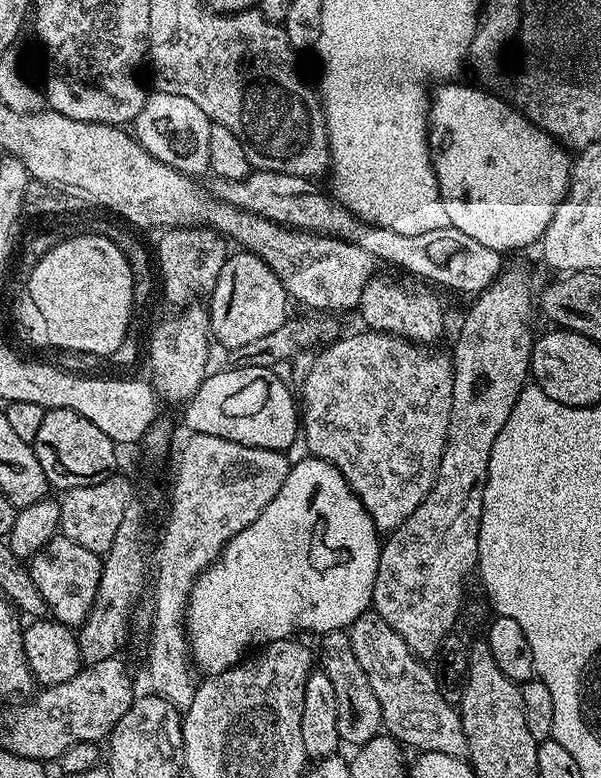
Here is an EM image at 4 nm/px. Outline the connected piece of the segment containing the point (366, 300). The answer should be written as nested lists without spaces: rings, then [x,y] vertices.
[[[372,279],[366,290],[362,290],[358,315],[364,319],[363,327],[374,332],[388,332],[392,336],[400,336],[421,346],[435,345],[432,343],[446,332],[444,324],[446,308],[445,305],[440,305],[439,298],[432,294],[433,289],[428,286],[407,288],[396,280],[380,279]]]

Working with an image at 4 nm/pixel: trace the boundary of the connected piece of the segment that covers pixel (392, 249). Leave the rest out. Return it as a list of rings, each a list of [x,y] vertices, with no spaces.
[[[253,170],[241,180],[212,176],[209,181],[206,187],[215,200],[258,214],[275,224],[283,224],[285,228],[315,232],[321,236],[335,236],[338,240],[357,244],[362,246],[362,250],[370,250],[377,261],[384,263],[385,260],[412,276],[421,276],[424,279],[421,281],[429,285],[441,284],[452,292],[485,292],[506,267],[505,257],[501,253],[482,246],[482,242],[470,238],[470,234],[462,234],[462,230],[451,226],[442,230],[426,230],[426,234],[398,234],[359,220],[325,189],[324,193],[316,185],[319,183],[306,176]]]

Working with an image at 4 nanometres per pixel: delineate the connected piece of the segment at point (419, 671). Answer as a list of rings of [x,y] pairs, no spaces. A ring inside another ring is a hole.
[[[375,610],[363,612],[346,631],[350,646],[354,648],[354,658],[358,658],[374,690],[374,698],[378,698],[387,735],[409,749],[416,748],[417,753],[441,752],[467,757],[468,739],[462,730],[459,711],[453,701],[444,697],[437,673],[433,669],[431,672],[429,665],[413,654],[410,646],[402,642],[398,633]]]

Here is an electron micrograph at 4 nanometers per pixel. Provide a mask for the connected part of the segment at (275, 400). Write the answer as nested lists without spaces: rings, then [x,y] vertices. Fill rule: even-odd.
[[[231,367],[225,372],[213,371],[205,376],[202,386],[198,386],[196,393],[183,405],[187,431],[226,438],[247,448],[287,450],[298,439],[302,428],[293,389],[291,392],[279,376],[281,373],[271,368]]]

